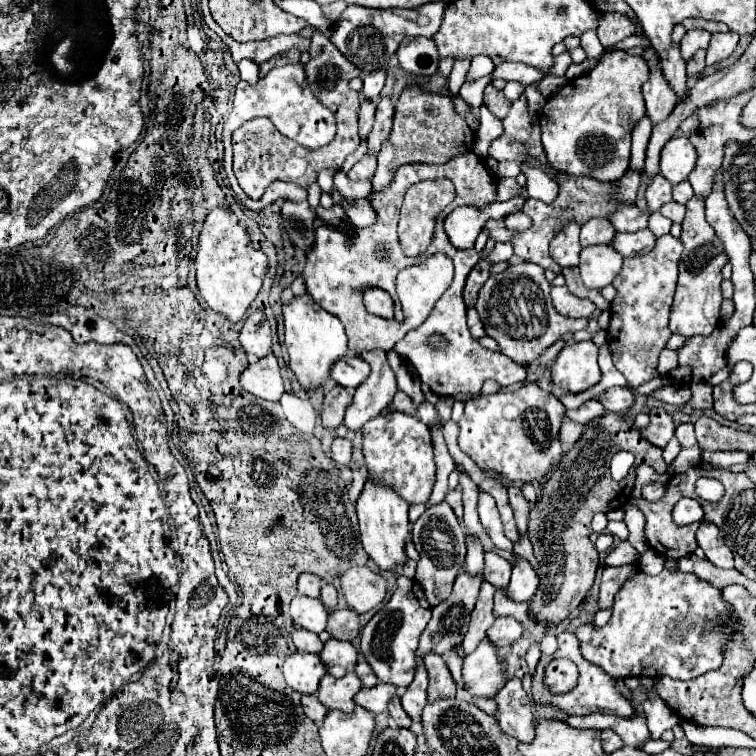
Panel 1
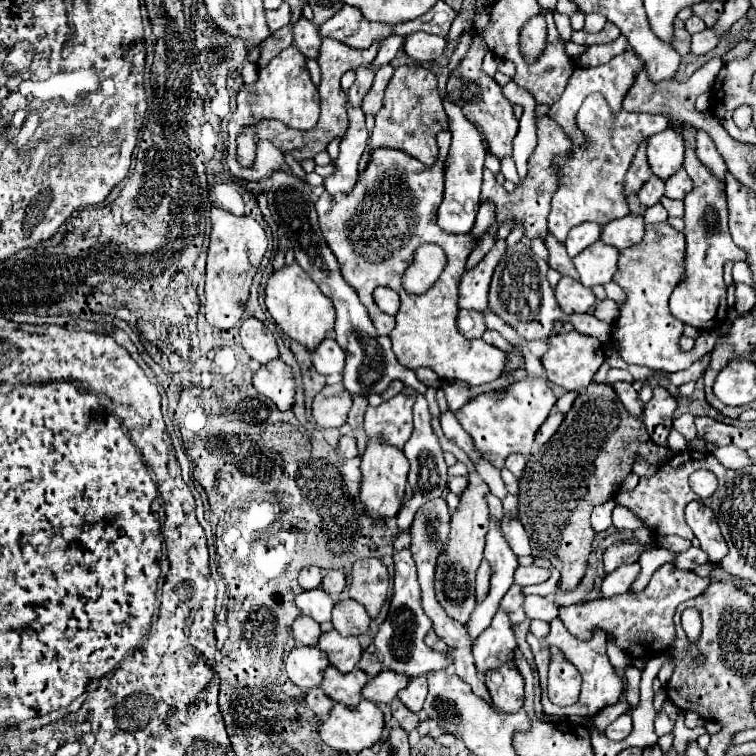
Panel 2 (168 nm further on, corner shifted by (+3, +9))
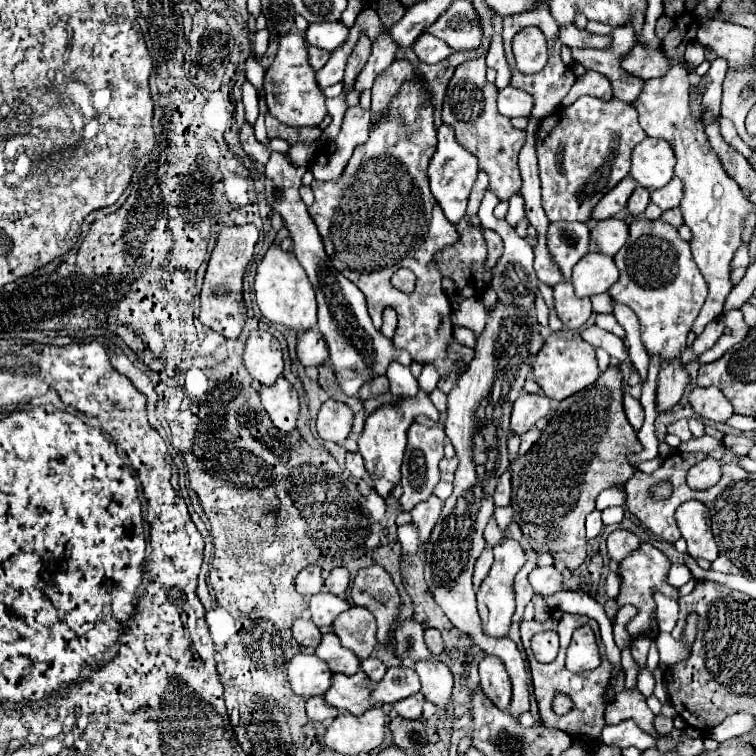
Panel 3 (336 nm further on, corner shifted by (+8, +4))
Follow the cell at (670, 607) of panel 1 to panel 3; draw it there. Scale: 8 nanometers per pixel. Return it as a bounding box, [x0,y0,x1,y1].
[616,543,678,637]

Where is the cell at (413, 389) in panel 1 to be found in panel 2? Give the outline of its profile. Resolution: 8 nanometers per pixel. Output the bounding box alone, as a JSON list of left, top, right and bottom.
[397,394,447,532]

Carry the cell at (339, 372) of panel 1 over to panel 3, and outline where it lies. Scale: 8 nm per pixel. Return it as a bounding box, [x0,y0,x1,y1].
[296,327,328,367]

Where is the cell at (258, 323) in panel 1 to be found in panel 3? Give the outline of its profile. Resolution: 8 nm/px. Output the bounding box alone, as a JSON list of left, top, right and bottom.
[244,331,284,385]

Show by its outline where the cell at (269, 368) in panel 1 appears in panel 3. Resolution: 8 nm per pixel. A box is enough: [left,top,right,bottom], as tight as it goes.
[260,379,300,433]

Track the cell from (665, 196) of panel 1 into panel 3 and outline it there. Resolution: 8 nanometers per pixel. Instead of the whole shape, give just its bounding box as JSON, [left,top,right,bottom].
[626,187,650,217]

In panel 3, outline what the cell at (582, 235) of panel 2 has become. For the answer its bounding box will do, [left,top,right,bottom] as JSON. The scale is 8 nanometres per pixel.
[546,221,590,279]

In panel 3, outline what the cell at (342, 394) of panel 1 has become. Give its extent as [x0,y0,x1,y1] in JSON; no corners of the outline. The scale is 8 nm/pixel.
[316,399,352,445]

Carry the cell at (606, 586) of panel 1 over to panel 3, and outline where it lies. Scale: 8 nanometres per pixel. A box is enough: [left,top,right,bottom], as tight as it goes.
[608,529,640,563]

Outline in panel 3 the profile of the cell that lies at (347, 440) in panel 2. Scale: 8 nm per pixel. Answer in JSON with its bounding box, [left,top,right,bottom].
[346,453,368,479]

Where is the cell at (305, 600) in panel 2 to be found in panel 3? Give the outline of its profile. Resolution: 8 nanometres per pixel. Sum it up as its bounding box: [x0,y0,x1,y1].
[310,593,352,627]

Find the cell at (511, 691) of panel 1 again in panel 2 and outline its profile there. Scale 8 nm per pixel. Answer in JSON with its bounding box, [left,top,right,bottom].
[485,666,523,714]

